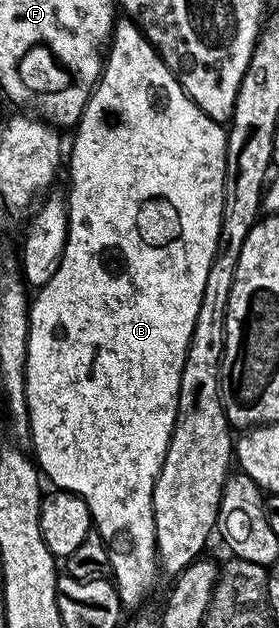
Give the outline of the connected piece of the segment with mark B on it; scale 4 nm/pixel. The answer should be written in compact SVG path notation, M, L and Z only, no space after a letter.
M121 19L113 26L113 39L109 43L105 54L105 67L101 71L101 77L97 80L97 86L93 88L93 94L89 96L89 102L85 104L83 115L75 126L77 134L73 137L73 150L67 153L67 169L69 165L69 193L67 192L67 212L69 214L69 226L65 236L65 250L61 256L59 267L47 283L36 290L29 307L29 334L27 335L27 355L25 356L25 398L27 399L27 411L29 412L29 437L33 441L33 453L35 464L42 474L47 478L50 486L67 493L78 493L87 503L89 513L93 516L92 528L103 539L103 543L109 552L109 567L111 580L117 586L117 594L122 606L137 605L153 589L153 584L159 578L159 566L157 564L157 540L155 539L155 515L153 514L153 492L159 471L163 467L163 459L167 455L169 440L173 434L173 424L177 418L177 400L179 399L179 379L183 375L183 363L187 359L187 347L191 343L191 331L195 331L195 315L199 315L199 303L203 303L203 287L207 287L207 271L211 271L211 259L215 255L215 247L219 243L219 227L223 219L223 183L225 182L225 160L227 159L227 129L224 124L207 116L194 101L183 91L183 87L175 79L175 75L163 63L163 59L157 53L157 48L149 42L136 21L132 19Z

